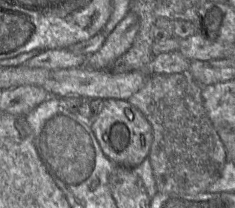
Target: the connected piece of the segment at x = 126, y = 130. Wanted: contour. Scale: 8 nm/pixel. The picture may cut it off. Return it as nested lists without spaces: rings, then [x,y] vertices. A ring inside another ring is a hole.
[[[104,100],[101,111],[91,123],[91,129],[102,152],[115,165],[134,169],[149,155],[153,142],[151,124],[144,114],[127,100]]]

